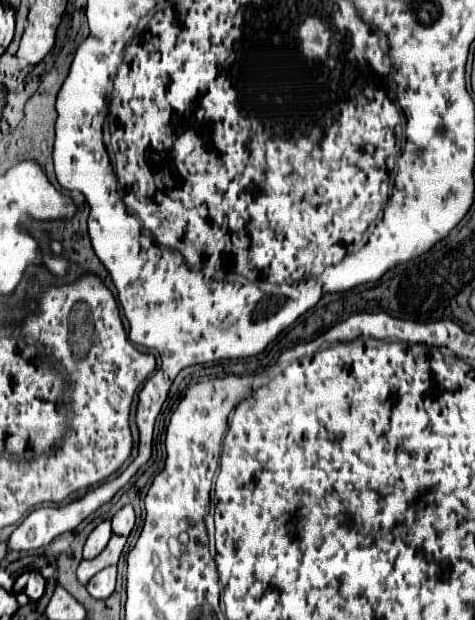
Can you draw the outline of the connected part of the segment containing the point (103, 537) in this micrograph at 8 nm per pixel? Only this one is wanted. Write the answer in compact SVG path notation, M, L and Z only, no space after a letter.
M110 520L100 522L100 524L90 532L90 536L88 536L86 544L84 544L84 558L94 558L94 556L98 556L98 554L106 548L110 536L112 536Z

